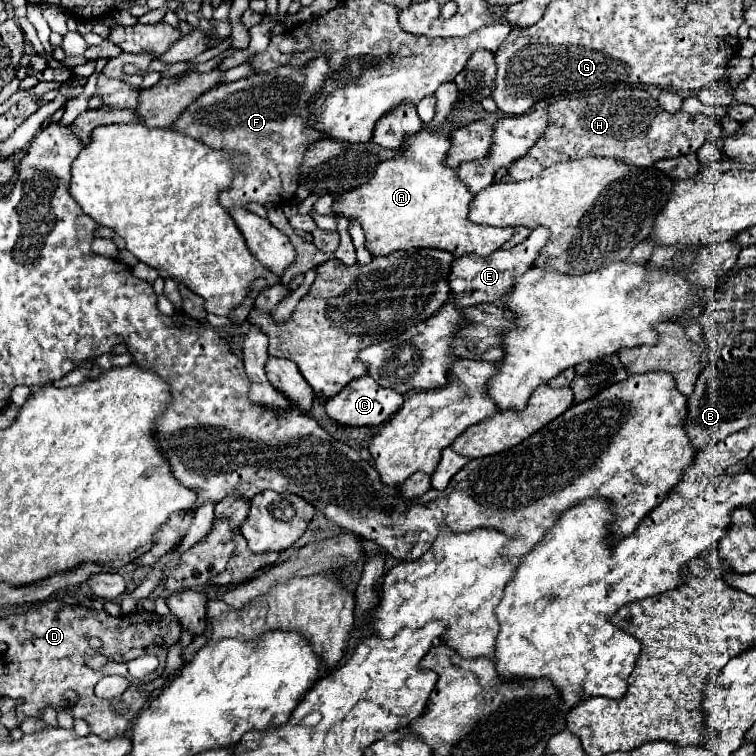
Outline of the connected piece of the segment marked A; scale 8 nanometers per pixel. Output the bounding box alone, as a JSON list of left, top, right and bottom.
[332,128,514,258]

